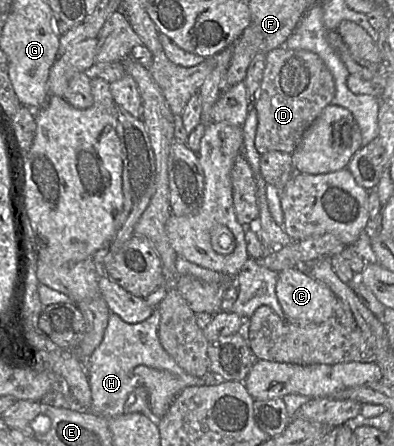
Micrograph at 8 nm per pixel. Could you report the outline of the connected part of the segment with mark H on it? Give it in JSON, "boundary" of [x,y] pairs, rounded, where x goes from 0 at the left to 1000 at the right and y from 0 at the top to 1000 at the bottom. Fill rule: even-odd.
{"boundary":[[[391,688],[386,706],[363,722],[327,726],[302,709],[279,702],[261,760],[241,787],[208,809],[231,872],[231,906],[223,917],[201,915],[190,897],[170,897],[157,879],[140,870],[129,874],[102,901],[117,901],[140,913],[231,924],[266,937],[284,937],[327,926],[363,926],[378,933],[376,879],[355,865],[343,874],[345,845],[335,843],[338,827],[353,818],[416,830],[462,850],[475,868],[548,865],[571,854],[566,848],[503,848],[472,836],[442,805],[416,785],[404,756],[401,735],[406,700]]]}

